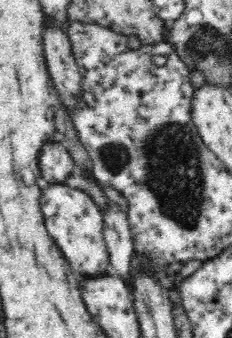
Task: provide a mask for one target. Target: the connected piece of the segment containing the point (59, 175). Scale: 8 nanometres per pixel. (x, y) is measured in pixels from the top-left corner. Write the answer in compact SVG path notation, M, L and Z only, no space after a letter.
M48 141L40 152L38 166L49 184L64 183L74 170L74 160L60 142Z

